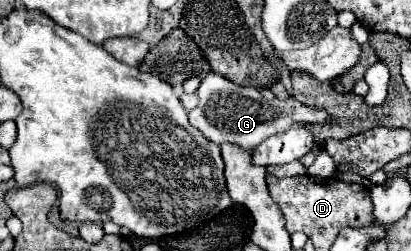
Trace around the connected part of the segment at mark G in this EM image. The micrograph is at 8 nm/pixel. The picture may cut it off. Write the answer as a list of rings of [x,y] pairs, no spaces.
[[[208,73],[202,79],[198,87],[198,97],[200,97],[198,107],[188,113],[190,125],[196,127],[208,141],[214,141],[216,145],[232,143],[246,151],[254,149],[260,141],[264,141],[270,135],[288,131],[292,127],[302,127],[306,123],[326,123],[328,121],[328,115],[322,109],[306,107],[292,97],[284,101],[280,99],[266,101],[256,87],[236,85],[218,73]]]

